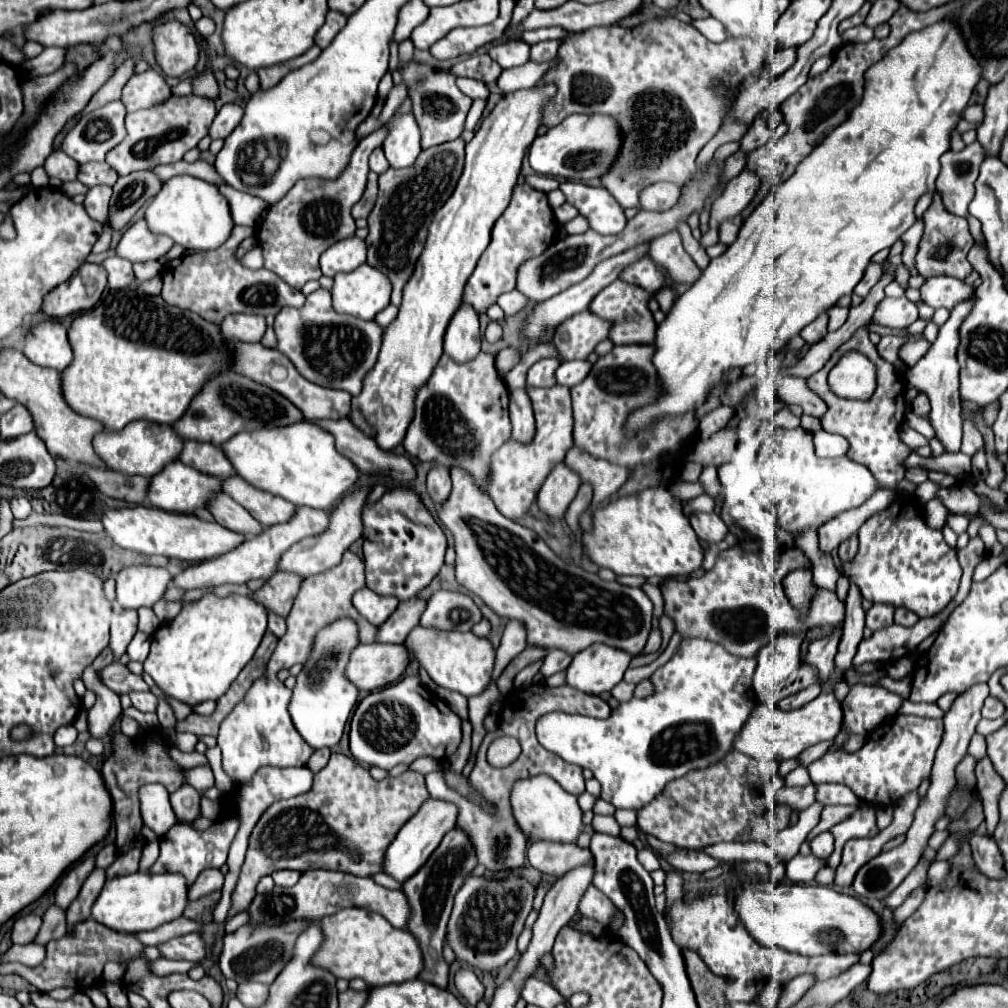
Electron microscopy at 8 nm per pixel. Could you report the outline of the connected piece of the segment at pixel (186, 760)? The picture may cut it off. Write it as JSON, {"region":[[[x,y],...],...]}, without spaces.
{"region":[[[172,745],[167,748],[169,756],[183,769],[189,769],[189,767],[195,767],[195,765],[201,765],[201,763],[207,763],[205,755],[193,751],[193,753],[181,752],[176,746]]]}

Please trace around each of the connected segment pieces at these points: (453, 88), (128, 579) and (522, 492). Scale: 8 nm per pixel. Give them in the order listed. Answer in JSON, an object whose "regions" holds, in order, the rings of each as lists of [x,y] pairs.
{"regions":[[[[391,41],[391,57],[389,57],[389,71],[401,71],[403,83],[407,85],[409,99],[413,103],[413,115],[421,129],[421,147],[429,149],[433,145],[441,145],[445,141],[453,141],[463,133],[463,123],[467,117],[467,111],[471,107],[471,99],[461,93],[457,87],[457,77],[449,71],[435,69],[425,63],[409,61],[399,69],[399,53],[397,53],[397,41]]],[[[139,565],[117,573],[117,603],[125,609],[153,607],[165,593],[173,575],[163,567]]],[[[555,385],[551,389],[527,389],[527,393],[531,397],[535,413],[535,435],[529,443],[517,443],[511,437],[497,451],[493,451],[489,477],[485,483],[485,493],[493,499],[497,511],[501,511],[501,515],[511,521],[527,515],[545,477],[549,475],[553,465],[563,461],[567,449],[573,445],[573,413],[569,389]]]]}

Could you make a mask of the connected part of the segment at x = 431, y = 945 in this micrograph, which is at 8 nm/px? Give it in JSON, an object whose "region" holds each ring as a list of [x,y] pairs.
{"region":[[[451,829],[443,837],[441,845],[433,851],[431,859],[421,867],[421,871],[417,871],[417,875],[413,875],[413,879],[403,883],[403,891],[409,899],[411,913],[413,913],[407,929],[419,941],[423,959],[425,959],[425,969],[419,975],[419,979],[423,979],[431,985],[437,985],[441,989],[445,989],[449,983],[449,963],[443,959],[441,949],[443,949],[443,941],[447,935],[447,921],[449,921],[449,915],[453,909],[453,897],[459,891],[459,887],[463,885],[465,875],[475,865],[477,865],[477,859],[475,859],[475,851],[473,851],[469,839],[465,837],[463,831]]]}

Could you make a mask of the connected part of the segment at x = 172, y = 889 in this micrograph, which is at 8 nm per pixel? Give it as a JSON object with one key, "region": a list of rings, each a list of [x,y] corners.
{"region":[[[131,873],[121,879],[109,879],[91,907],[91,917],[109,929],[123,933],[139,933],[155,929],[163,923],[179,919],[187,907],[187,885],[177,873]]]}

